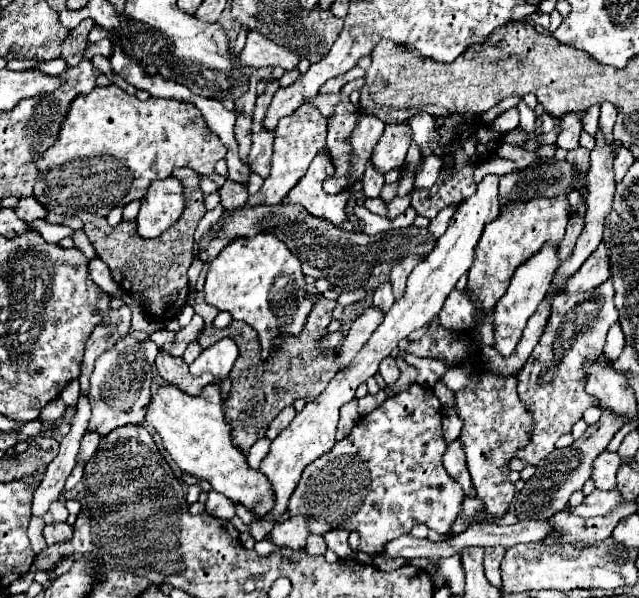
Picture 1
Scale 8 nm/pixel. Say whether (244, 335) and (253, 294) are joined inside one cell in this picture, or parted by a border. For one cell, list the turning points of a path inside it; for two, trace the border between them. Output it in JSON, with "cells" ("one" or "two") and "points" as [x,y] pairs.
{"cells":"two","points":[[234,320],[248,324],[258,333],[263,357],[269,356],[271,349],[275,345],[275,339],[279,335],[299,336],[301,331]]}

